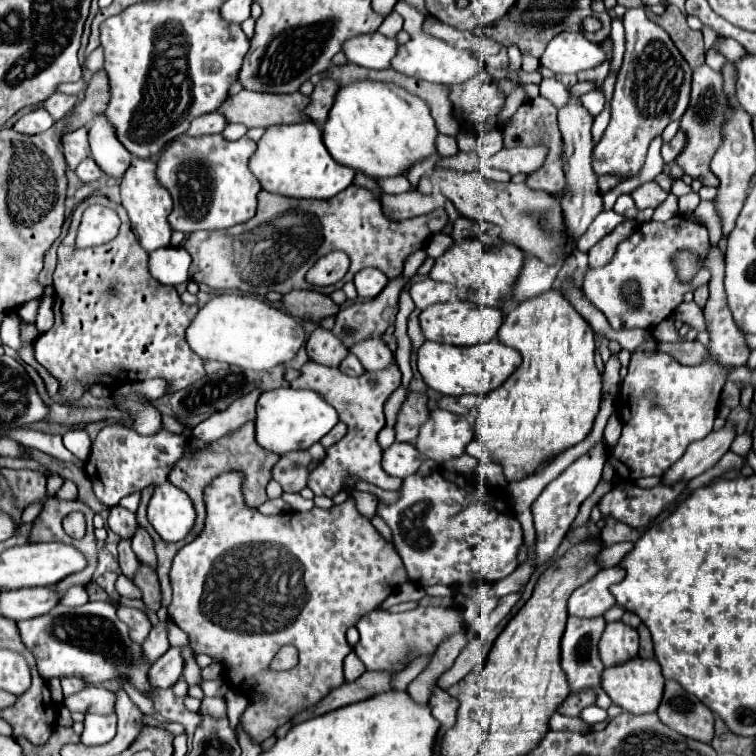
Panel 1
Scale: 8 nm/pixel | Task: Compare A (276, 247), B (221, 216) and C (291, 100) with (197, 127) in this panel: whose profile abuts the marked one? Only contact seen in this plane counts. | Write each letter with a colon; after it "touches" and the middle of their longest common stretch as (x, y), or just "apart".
A: apart
B: touches (202, 135)
C: touches (224, 115)

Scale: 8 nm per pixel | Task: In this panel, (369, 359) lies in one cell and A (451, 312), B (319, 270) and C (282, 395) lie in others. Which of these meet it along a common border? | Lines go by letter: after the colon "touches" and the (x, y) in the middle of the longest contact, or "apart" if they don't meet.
A: apart
B: apart
C: apart

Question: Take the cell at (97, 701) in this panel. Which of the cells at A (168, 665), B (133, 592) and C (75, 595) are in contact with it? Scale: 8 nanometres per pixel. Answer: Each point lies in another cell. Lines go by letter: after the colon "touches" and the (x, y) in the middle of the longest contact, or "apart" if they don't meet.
A: apart
B: apart
C: apart

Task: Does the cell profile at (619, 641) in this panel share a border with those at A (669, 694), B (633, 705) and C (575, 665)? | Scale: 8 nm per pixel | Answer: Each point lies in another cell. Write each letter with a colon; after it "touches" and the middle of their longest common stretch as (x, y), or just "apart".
A: apart
B: touches (620, 663)
C: touches (597, 646)

